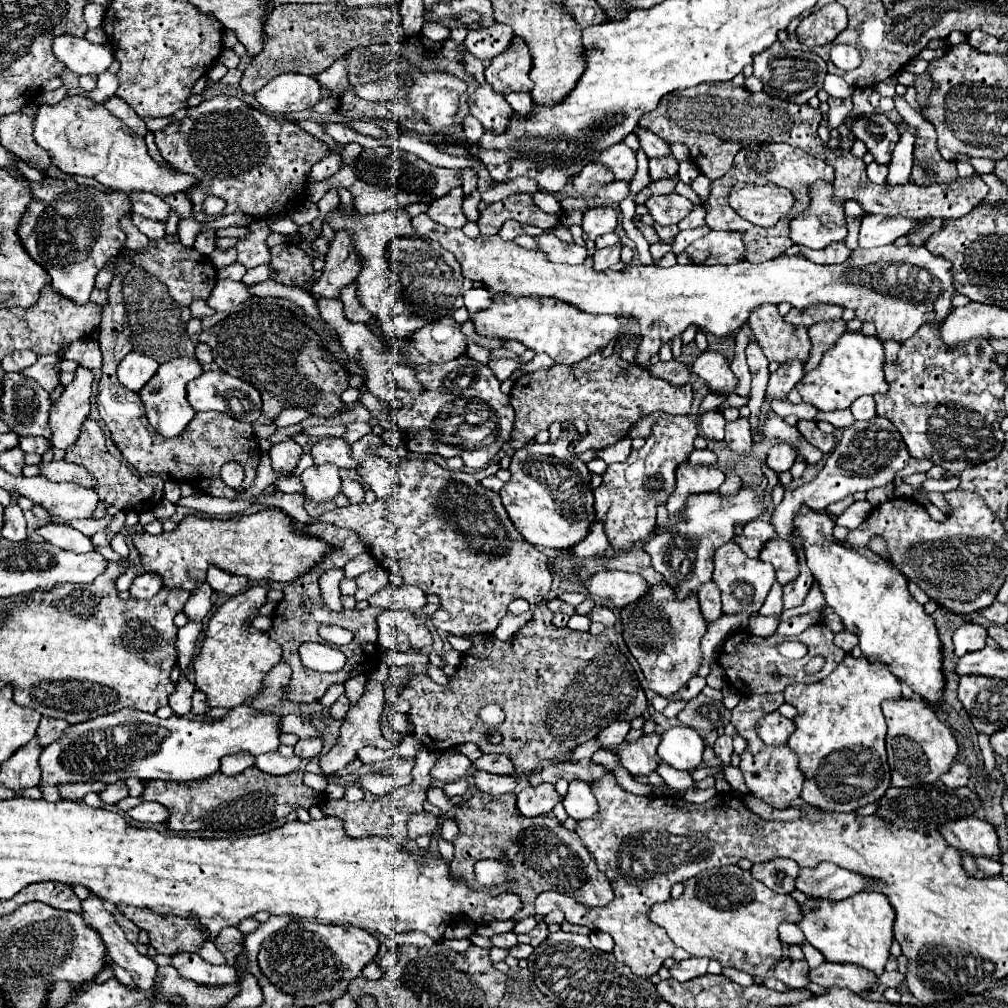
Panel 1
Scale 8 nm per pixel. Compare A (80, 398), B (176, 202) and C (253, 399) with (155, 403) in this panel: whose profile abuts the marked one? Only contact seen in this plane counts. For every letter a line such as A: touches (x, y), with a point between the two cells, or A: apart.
A: apart
B: apart
C: touches (186, 393)

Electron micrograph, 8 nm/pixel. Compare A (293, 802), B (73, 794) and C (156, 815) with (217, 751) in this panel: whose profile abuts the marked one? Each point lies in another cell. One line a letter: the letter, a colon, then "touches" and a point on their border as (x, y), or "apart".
A: touches (181, 781)
B: touches (74, 782)
C: apart

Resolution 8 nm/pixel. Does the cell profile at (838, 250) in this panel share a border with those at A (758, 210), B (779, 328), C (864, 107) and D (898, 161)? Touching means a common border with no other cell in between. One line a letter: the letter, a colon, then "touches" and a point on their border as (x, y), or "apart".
A: apart
B: apart
C: apart
D: apart

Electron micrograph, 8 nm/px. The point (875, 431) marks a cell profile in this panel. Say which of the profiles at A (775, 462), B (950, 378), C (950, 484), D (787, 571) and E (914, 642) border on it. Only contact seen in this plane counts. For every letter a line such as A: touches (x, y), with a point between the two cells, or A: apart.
A: apart
B: touches (898, 432)
C: apart
D: touches (781, 538)
E: touches (808, 508)

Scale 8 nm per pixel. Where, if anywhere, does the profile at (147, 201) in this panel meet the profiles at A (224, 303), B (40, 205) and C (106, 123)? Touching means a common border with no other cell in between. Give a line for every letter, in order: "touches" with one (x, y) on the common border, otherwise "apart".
A: apart
B: touches (131, 203)
C: touches (147, 192)

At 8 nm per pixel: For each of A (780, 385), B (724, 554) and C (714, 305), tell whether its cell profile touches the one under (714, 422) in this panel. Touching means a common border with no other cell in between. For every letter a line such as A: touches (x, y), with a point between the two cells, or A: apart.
A: apart
B: apart
C: apart

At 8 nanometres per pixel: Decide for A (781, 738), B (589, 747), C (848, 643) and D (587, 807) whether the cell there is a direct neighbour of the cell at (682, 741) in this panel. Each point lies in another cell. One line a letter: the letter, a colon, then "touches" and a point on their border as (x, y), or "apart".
A: apart
B: apart
C: apart
D: apart

